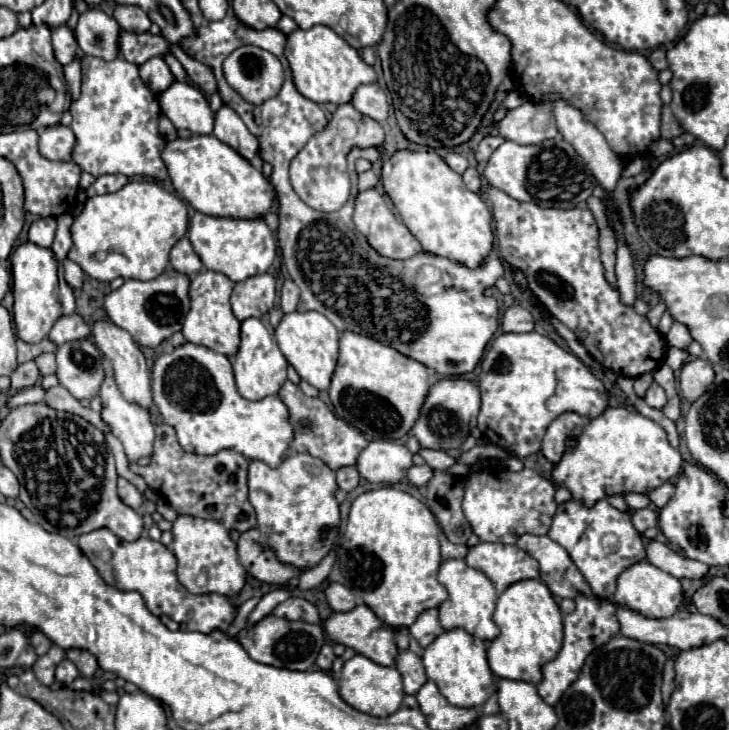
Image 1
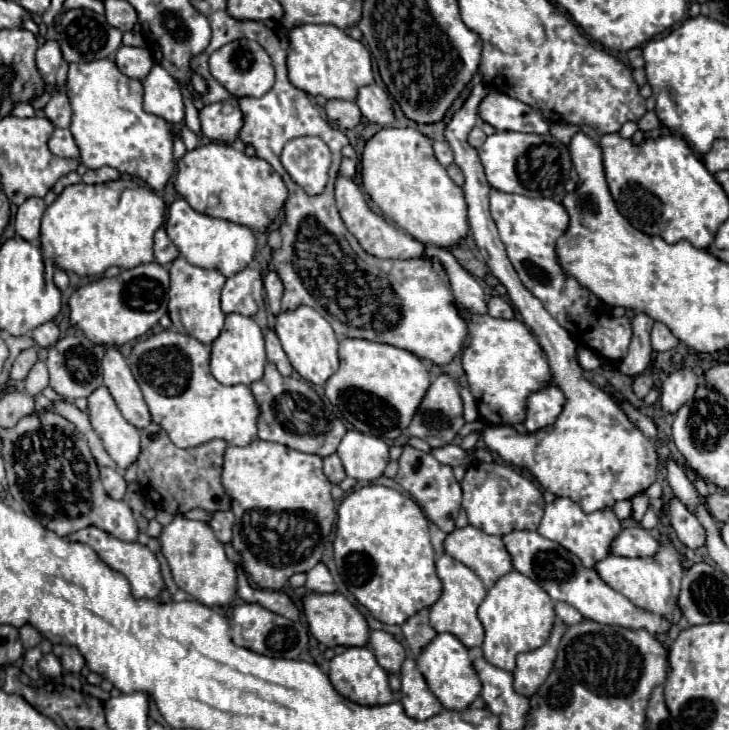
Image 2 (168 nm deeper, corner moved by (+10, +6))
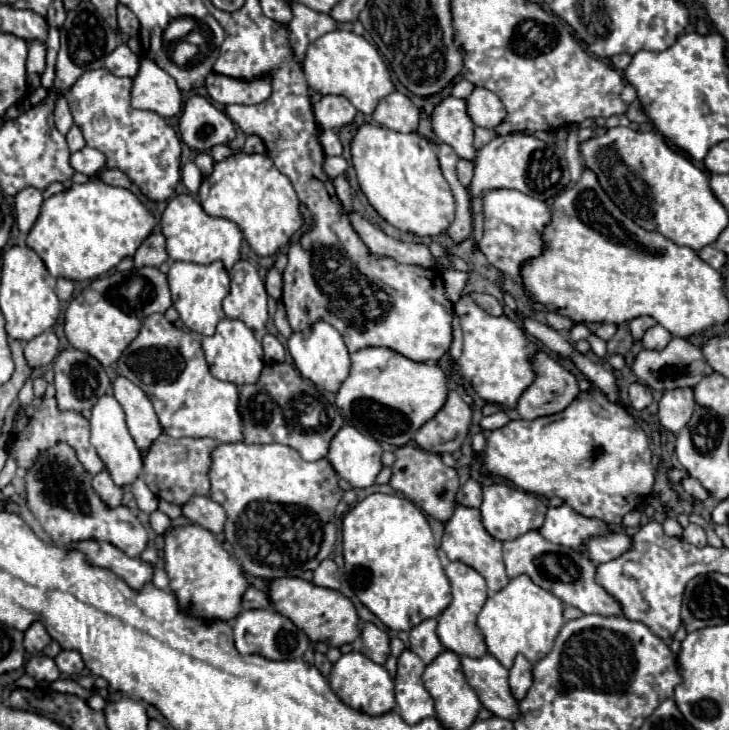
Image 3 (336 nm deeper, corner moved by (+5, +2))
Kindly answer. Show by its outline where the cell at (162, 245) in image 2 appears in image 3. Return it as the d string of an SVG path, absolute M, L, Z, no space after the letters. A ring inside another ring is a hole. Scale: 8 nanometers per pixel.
M151 233L133 255L135 267L147 267L147 265L159 267L165 261L167 261L165 237L161 233Z

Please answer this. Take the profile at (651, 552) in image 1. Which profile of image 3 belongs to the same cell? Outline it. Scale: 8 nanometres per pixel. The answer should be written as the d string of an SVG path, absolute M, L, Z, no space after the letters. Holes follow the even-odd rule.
M607 533L603 537L593 537L591 541L587 541L587 549L583 551L583 555L589 557L593 565L601 565L625 553L629 545L631 537L627 533Z

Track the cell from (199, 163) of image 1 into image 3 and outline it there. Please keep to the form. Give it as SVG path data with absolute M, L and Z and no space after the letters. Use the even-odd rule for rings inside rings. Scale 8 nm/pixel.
M239 153L221 163L215 163L213 173L201 183L197 197L211 217L233 221L241 229L243 239L249 243L249 247L261 257L269 257L283 249L303 225L299 197L289 177L275 169L273 161L265 153Z

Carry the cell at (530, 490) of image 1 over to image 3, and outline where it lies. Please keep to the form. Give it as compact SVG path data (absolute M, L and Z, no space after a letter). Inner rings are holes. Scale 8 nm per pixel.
M507 485L483 487L483 505L481 505L483 525L485 525L487 533L499 541L521 537L523 533L529 533L531 529L539 529L543 525L547 505L543 505L541 501L543 499L535 497L533 493L525 493L521 489L507 487Z

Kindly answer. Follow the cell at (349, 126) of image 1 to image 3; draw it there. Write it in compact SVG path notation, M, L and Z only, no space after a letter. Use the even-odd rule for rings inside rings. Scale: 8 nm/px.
M323 95L319 103L313 103L315 121L331 121L335 127L347 125L353 121L357 109L341 95Z

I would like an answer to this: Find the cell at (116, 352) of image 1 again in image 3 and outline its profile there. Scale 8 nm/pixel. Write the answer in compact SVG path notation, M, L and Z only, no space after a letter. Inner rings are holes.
M121 375L113 383L113 395L127 415L127 427L135 445L139 451L147 451L155 437L163 433L149 397L135 383Z

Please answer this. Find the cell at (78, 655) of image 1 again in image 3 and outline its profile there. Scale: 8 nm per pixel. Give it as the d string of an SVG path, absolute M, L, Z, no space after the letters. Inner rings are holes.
M61 651L55 657L55 663L57 663L59 671L65 675L79 675L83 669L83 659L77 651Z

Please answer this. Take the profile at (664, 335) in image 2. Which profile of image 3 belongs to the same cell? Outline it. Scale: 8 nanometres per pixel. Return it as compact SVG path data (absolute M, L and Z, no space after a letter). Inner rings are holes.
M653 325L651 329L645 331L643 339L639 341L645 349L663 349L671 341L671 333L663 329L661 325Z

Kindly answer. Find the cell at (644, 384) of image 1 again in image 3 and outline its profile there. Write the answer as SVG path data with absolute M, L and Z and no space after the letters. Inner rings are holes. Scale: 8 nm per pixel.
M635 317L629 321L629 331L639 341L643 337L643 333L653 325L657 325L657 321L653 317Z

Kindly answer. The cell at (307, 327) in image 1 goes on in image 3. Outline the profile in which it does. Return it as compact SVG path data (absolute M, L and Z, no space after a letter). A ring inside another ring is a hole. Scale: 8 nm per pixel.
M319 321L315 323L311 329L307 331L297 331L289 337L289 353L295 361L295 367L299 369L299 373L307 379L311 379L317 387L323 387L331 393L337 393L341 383L347 379L349 371L351 371L351 359L349 359L349 351L343 343L343 337L327 323Z

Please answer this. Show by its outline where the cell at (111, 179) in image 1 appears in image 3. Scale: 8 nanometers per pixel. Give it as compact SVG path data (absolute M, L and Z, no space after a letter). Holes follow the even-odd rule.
M105 169L105 171L99 173L99 175L101 175L103 183L107 183L107 185L123 187L123 189L129 189L129 187L131 187L129 177L127 177L123 171L119 171L119 169Z

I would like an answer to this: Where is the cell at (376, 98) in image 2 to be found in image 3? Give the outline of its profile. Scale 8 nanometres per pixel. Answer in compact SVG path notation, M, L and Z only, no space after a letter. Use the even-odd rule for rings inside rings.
M395 91L379 101L373 119L391 131L413 133L419 125L419 109L411 103L409 97Z

